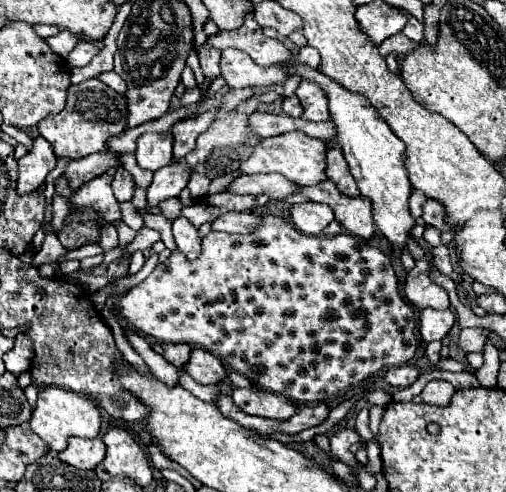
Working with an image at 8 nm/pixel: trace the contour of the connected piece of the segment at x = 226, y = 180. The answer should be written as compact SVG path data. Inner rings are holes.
M238 169L236 173L228 173L228 175L216 177L216 179L210 183L210 187L208 187L208 193L206 193L206 195L214 195L214 193L222 193L222 191L226 191L226 187L230 185L230 181L234 181L234 177L240 177L240 175L242 175L242 171Z

